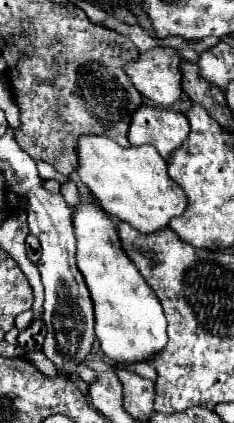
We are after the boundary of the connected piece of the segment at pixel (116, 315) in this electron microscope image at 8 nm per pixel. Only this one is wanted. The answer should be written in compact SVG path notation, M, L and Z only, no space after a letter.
M81 199L73 209L73 229L77 239L77 267L85 277L95 305L95 335L101 349L113 361L147 361L167 343L167 321L155 291L145 283L133 261L121 247L117 223L91 199Z

